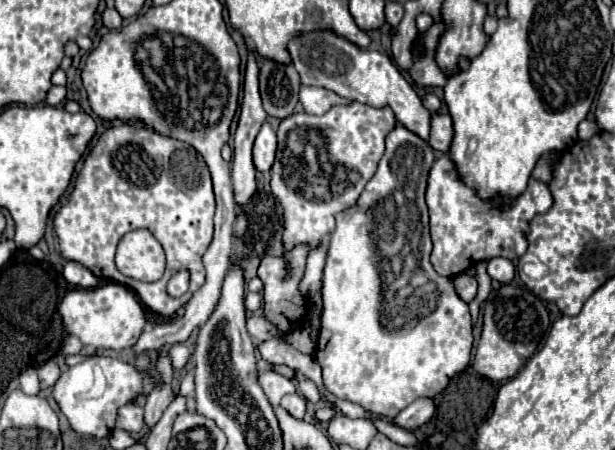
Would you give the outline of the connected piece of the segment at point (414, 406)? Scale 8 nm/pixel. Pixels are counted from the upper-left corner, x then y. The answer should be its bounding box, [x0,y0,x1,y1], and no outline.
[394,398,436,430]

